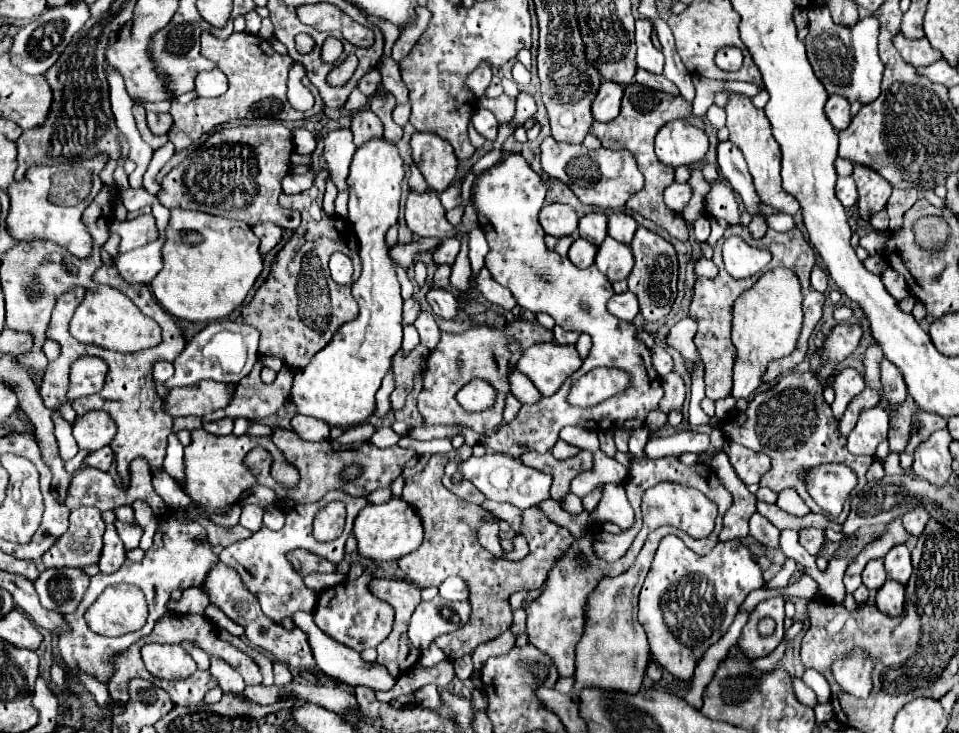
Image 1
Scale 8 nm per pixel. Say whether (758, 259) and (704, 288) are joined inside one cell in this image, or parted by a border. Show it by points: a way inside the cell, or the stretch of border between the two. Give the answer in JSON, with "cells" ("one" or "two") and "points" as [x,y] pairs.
{"cells":"two","points":[[761,274],[758,273],[739,280],[732,278],[724,267],[722,245],[729,237],[737,236],[741,237],[752,248],[762,249]]}

